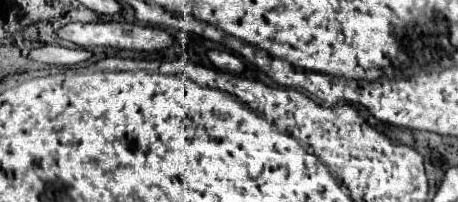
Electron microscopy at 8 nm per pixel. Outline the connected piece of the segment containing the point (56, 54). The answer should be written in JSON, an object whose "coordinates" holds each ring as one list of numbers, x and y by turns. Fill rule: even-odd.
{"coordinates":[[45,45,45,47,31,49,27,57,37,61,37,63,73,67,73,65,89,59,91,53,85,51,85,49,69,49,69,47,61,47,61,45]]}

